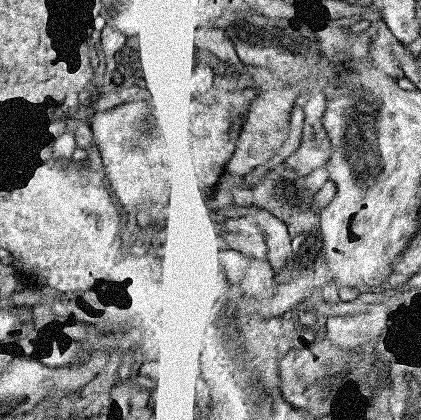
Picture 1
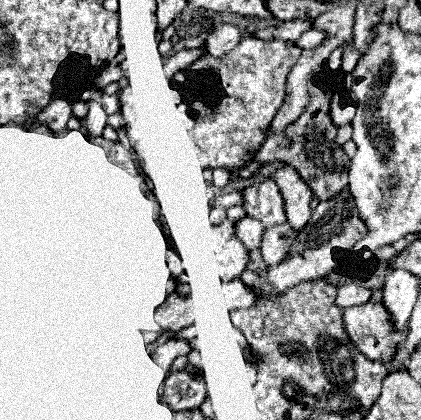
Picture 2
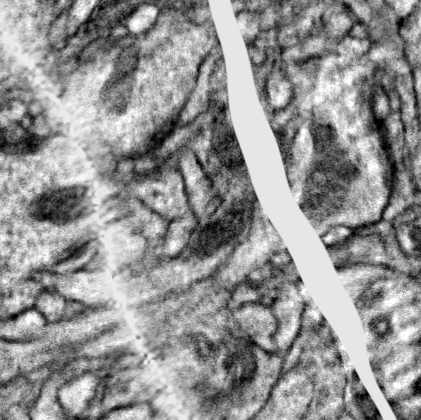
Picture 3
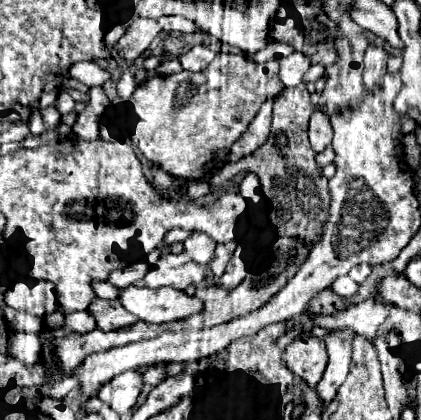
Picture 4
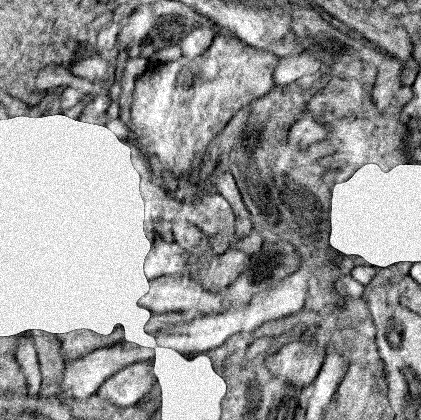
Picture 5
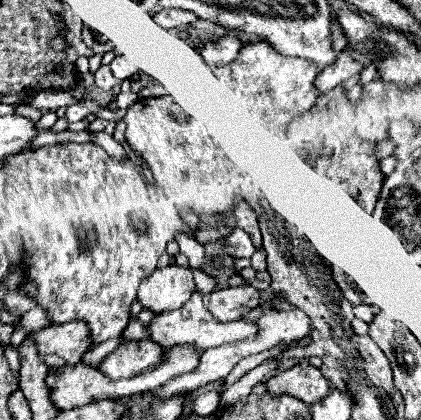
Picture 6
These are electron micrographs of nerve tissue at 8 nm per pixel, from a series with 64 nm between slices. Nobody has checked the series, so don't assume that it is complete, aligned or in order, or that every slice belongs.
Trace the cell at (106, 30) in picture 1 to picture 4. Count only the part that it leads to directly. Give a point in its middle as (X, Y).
(140, 36)

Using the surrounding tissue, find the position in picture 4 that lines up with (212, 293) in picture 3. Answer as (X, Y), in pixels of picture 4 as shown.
(272, 321)

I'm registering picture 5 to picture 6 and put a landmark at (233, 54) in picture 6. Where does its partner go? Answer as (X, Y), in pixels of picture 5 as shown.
(209, 42)

